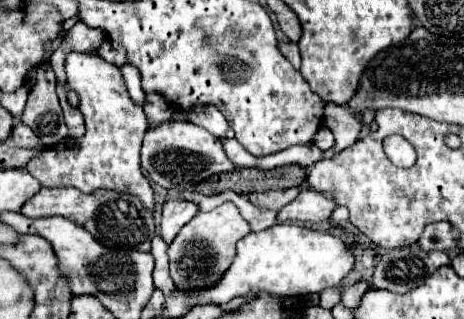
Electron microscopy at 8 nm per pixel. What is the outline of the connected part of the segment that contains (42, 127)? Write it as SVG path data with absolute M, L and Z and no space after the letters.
M52 85L34 87L28 93L28 103L22 115L22 123L32 127L44 145L56 145L66 139L68 129L64 125L62 107Z

